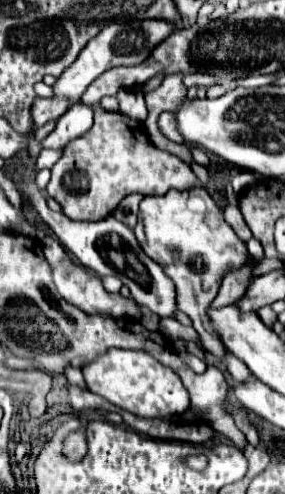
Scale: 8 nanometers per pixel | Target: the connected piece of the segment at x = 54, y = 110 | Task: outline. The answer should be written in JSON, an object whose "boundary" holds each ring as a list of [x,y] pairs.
{"boundary":[[[146,18],[146,20],[134,20],[134,22],[112,22],[106,24],[98,36],[94,36],[84,50],[80,52],[80,56],[76,58],[76,62],[72,66],[68,66],[62,76],[58,78],[58,82],[54,84],[54,98],[38,98],[38,102],[34,102],[34,128],[44,126],[48,120],[58,120],[70,104],[78,102],[80,96],[86,92],[86,88],[106,70],[116,68],[116,66],[134,66],[144,62],[152,50],[164,42],[172,32],[176,30],[174,22],[170,20],[160,20],[160,18]]]}

